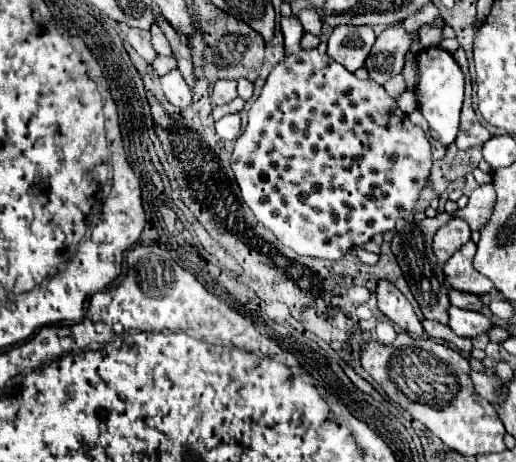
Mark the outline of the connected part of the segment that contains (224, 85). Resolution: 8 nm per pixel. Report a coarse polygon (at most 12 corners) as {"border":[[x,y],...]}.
{"border":[[218,80],[212,104],[228,104],[236,98],[234,80]]}

